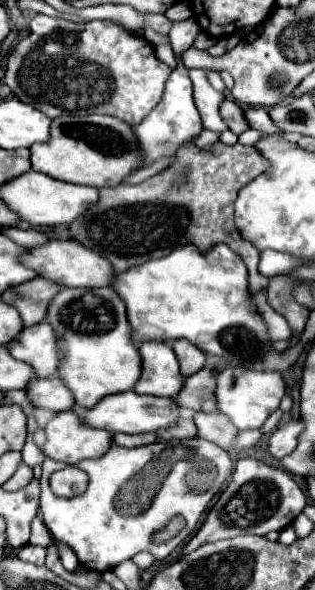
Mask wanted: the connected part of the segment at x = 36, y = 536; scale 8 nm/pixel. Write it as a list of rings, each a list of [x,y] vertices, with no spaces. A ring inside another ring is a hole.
[[[35,517],[33,521],[33,531],[31,531],[31,545],[37,545],[37,547],[49,547],[53,543],[53,537],[49,533],[49,529],[43,525],[43,521],[39,517]]]

